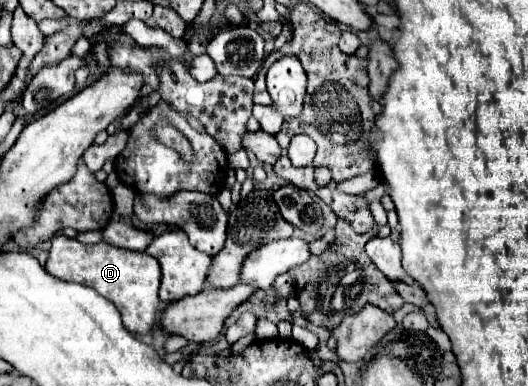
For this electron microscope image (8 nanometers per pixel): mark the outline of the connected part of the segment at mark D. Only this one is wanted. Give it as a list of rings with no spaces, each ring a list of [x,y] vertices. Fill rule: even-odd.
[[[62,234],[52,238],[50,254],[44,266],[52,276],[60,280],[78,282],[94,288],[98,294],[108,298],[120,312],[122,324],[132,334],[148,334],[158,320],[158,288],[160,288],[160,266],[156,258],[146,252],[130,252],[108,242],[80,244],[74,238]]]

